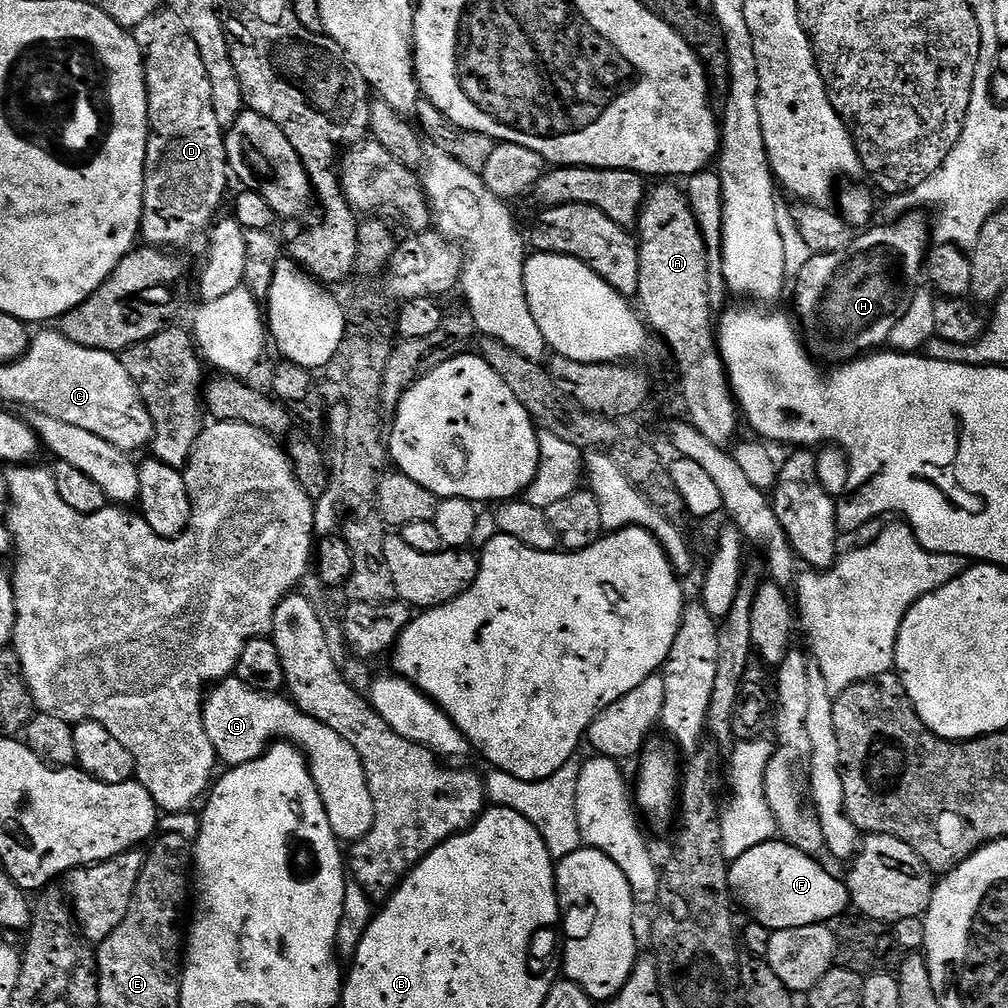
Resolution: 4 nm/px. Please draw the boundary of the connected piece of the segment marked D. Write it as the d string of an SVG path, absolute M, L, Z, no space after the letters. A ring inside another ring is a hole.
M170 11L155 12L134 30L144 56L148 87L148 145L144 167L143 243L180 250L211 229L224 200L230 173L224 149L225 129L218 126L210 94L210 78L194 38Z

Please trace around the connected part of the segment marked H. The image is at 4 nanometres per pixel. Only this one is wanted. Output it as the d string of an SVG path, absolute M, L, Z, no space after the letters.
M904 215L889 223L889 228L869 227L843 253L807 257L796 280L794 316L809 353L817 361L829 360L829 365L839 366L889 343L891 331L907 314L926 268L930 228L922 216Z

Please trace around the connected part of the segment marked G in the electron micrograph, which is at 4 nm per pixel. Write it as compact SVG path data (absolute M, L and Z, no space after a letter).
M235 678L221 680L207 693L204 725L217 761L228 768L254 762L274 742L295 744L308 762L322 806L326 806L326 814L332 819L336 839L355 842L370 834L374 826L374 798L370 798L370 786L358 750L342 734L330 730L330 726L322 726L318 718L307 716L287 695L258 692Z

